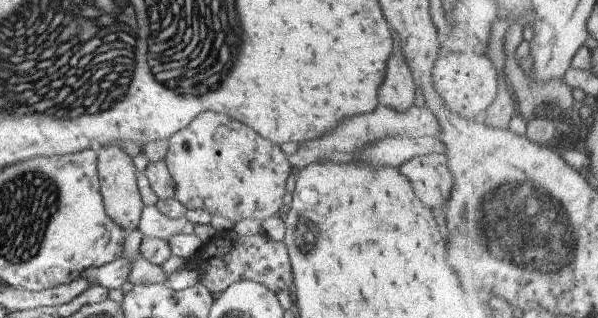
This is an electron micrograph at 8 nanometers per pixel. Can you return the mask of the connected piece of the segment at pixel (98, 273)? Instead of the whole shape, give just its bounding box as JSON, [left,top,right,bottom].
[79,258,130,291]

